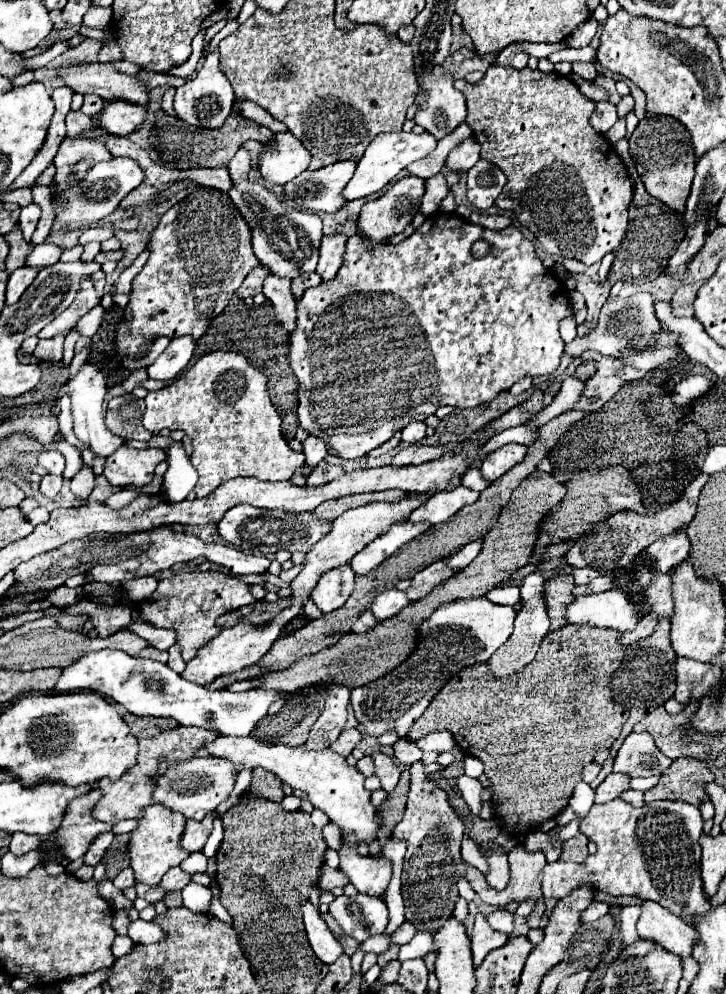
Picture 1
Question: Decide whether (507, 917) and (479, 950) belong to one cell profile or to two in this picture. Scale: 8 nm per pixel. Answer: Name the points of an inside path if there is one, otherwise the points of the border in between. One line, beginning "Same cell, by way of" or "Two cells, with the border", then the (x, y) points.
Two cells, with the border (486, 917), (488, 924), (494, 930), (497, 930), (501, 933), (508, 933), (509, 935)

